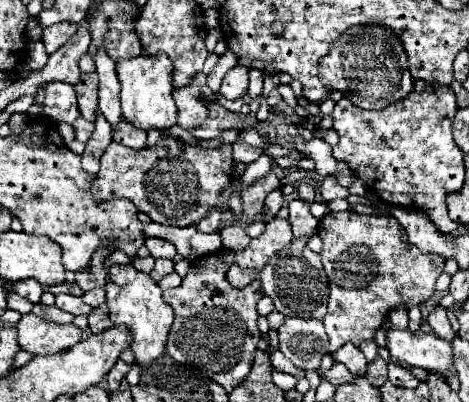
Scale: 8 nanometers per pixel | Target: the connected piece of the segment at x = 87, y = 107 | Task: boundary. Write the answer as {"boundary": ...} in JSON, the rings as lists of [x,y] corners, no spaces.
{"boundary":[[[81,73],[79,83],[73,85],[77,93],[77,105],[83,119],[93,121],[97,109],[97,73]]]}

